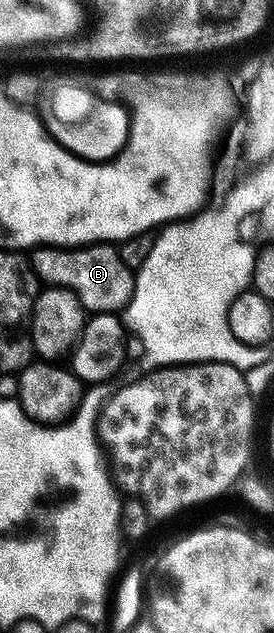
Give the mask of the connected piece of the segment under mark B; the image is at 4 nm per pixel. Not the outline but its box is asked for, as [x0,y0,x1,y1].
[29,243,135,313]

